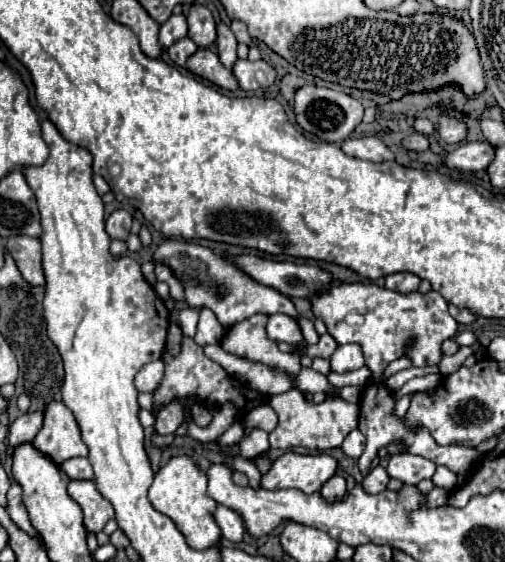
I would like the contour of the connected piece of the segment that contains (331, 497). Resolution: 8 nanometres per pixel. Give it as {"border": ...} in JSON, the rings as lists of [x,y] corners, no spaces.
{"border":[[[333,475],[323,487],[321,487],[321,495],[327,503],[337,503],[345,497],[347,489],[345,489],[345,479],[341,475]]]}

